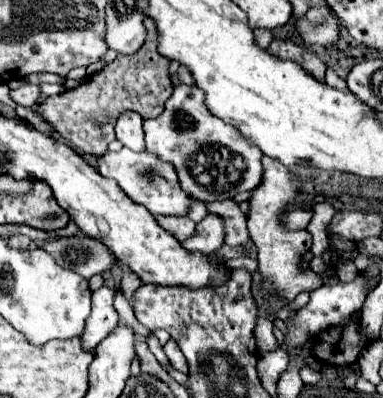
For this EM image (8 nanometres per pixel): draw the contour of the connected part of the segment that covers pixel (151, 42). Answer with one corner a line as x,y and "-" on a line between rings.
152,19
146,23
146,31
146,41
134,55
118,55
102,73
92,75
78,89
48,97
38,107
38,111
54,127
54,131
64,141
70,141
72,147
90,155
104,155
108,143
116,139
114,123
118,113
134,109
143,119
150,119
158,117
164,111
164,103
172,95
172,83
168,73
172,61
164,55
158,55
158,29
154,27

